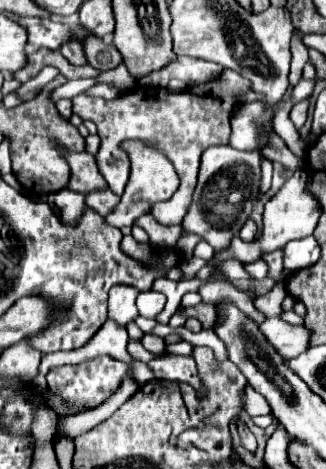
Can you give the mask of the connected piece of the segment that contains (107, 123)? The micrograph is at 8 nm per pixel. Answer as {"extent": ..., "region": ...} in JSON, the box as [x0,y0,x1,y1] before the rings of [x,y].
{"extent":[72,68,252,226],"region":[[[226,68],[218,78],[206,84],[190,86],[182,92],[168,92],[160,88],[160,100],[152,100],[152,94],[142,86],[128,90],[114,100],[78,94],[72,98],[72,104],[74,104],[72,112],[84,120],[92,120],[98,126],[100,150],[96,154],[96,162],[98,162],[100,174],[108,182],[108,188],[112,188],[112,192],[118,196],[124,192],[126,180],[130,174],[128,152],[120,148],[124,140],[140,140],[144,144],[152,144],[158,152],[164,152],[164,156],[172,158],[172,166],[184,166],[184,168],[176,168],[176,174],[180,178],[180,188],[170,200],[154,204],[150,208],[150,216],[154,216],[158,224],[173,226],[181,224],[190,206],[202,152],[210,146],[228,144],[230,114],[234,110],[234,104],[240,104],[248,92],[252,92],[252,86],[248,84],[248,80],[244,80],[238,72],[232,72]]]}

